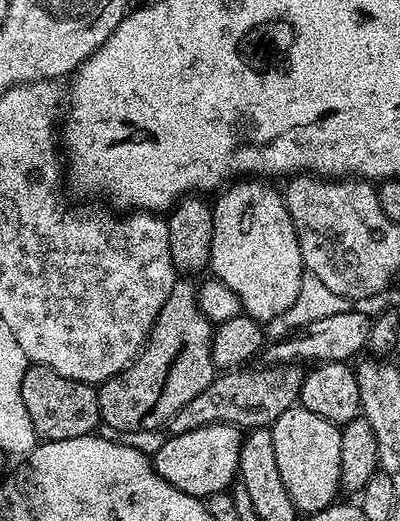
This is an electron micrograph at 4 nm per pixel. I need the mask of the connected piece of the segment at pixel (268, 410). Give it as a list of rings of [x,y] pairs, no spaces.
[[[295,364],[252,367],[256,366],[245,366],[217,375],[216,379],[210,382],[210,386],[206,386],[206,390],[202,390],[202,394],[197,394],[192,401],[186,402],[186,406],[182,406],[182,410],[178,410],[178,414],[174,414],[174,418],[166,425],[167,431],[171,435],[177,436],[186,434],[190,430],[198,430],[207,424],[231,424],[241,430],[266,428],[273,424],[279,416],[286,414],[288,408],[293,407],[299,401],[300,387],[306,375],[305,369]]]

